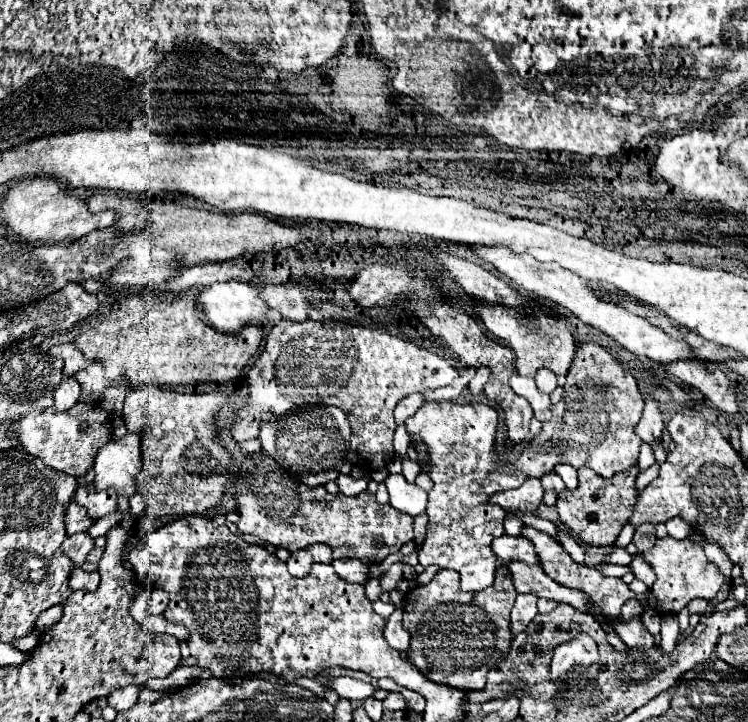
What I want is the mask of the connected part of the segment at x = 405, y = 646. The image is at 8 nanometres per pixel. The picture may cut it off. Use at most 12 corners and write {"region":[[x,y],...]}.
{"region":[[402,609],[390,615],[384,637],[392,649],[410,651]]}

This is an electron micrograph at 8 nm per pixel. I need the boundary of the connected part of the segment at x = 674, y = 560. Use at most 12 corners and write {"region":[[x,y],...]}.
{"region":[[664,537],[642,553],[656,571],[658,611],[714,599],[722,571],[690,539]]}

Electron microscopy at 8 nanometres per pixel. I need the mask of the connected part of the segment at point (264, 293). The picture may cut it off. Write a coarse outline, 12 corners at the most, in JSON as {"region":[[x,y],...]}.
{"region":[[264,285],[268,307],[296,321],[308,319],[310,303],[296,285]]}

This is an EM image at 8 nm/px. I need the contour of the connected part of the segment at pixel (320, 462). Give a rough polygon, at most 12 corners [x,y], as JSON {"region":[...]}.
{"region":[[320,403],[262,423],[258,439],[290,475],[318,487],[350,443],[342,409]]}

